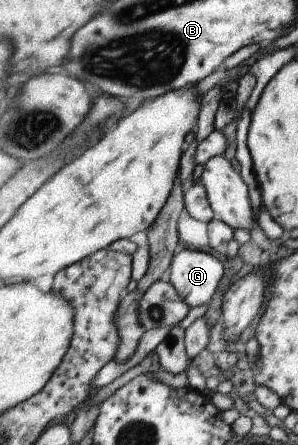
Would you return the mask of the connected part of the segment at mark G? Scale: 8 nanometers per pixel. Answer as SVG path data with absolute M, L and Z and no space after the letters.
M185 249L173 258L169 281L191 306L208 304L225 275L217 257L205 251Z

